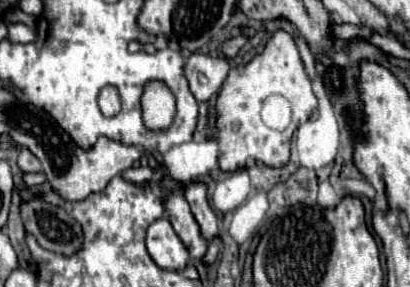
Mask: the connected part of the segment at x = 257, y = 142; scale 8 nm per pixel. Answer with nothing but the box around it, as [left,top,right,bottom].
[211,29,317,171]

